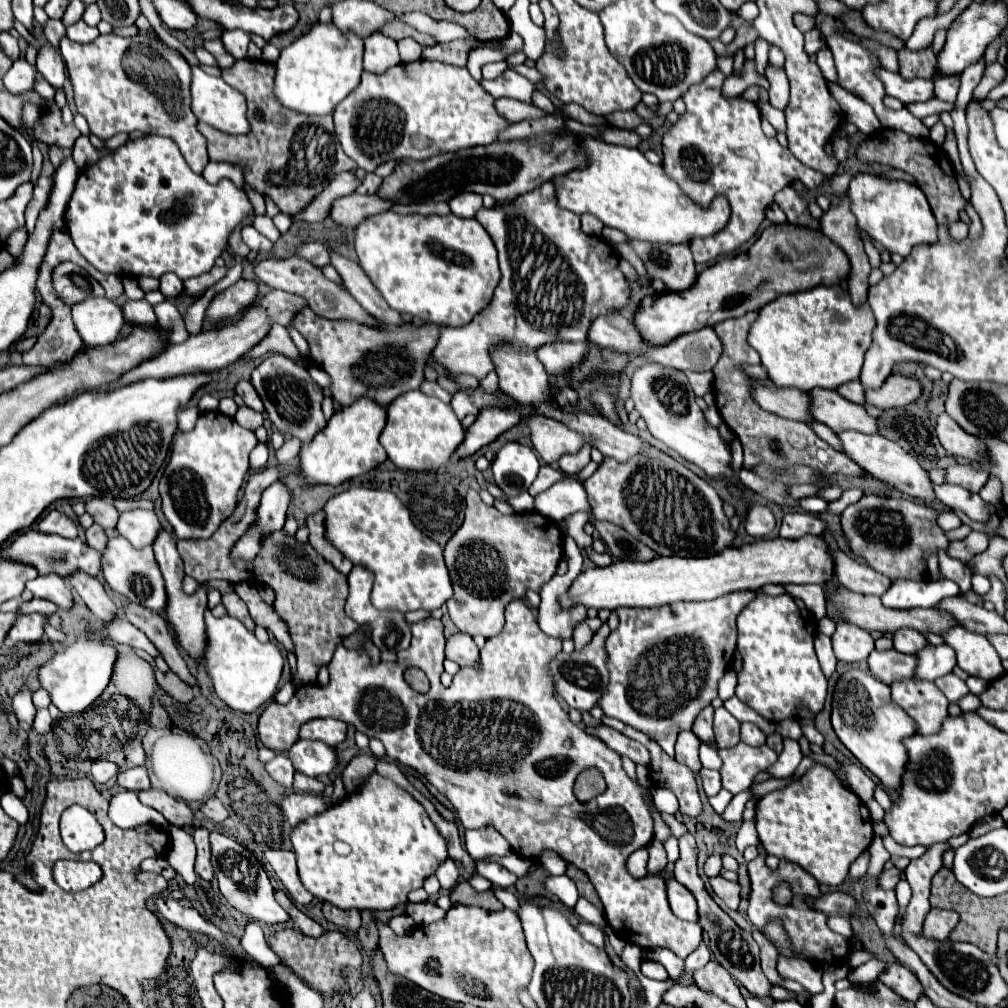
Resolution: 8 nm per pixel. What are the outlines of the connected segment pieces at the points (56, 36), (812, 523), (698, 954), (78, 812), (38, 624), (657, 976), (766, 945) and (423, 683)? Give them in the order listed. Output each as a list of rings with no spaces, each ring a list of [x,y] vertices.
[[[48,20],[46,24],[44,24],[44,36],[46,36],[46,40],[54,46],[54,48],[58,48],[58,42],[60,42],[60,38],[66,34],[66,28],[64,28],[64,24],[60,22],[60,20]]]
[[[802,511],[802,514],[786,514],[782,520],[782,538],[800,538],[806,534],[819,536],[827,529],[826,523],[817,515]]]
[[[700,944],[700,948],[696,948],[686,960],[686,972],[682,974],[682,980],[694,980],[694,970],[706,966],[710,962],[710,950],[706,948],[706,944]]]
[[[70,806],[64,810],[60,832],[68,850],[76,854],[96,848],[104,838],[104,832],[98,820],[82,806]]]
[[[28,614],[28,616],[20,616],[16,620],[16,624],[10,628],[6,640],[4,640],[4,646],[12,648],[16,646],[18,642],[38,642],[44,638],[44,626],[48,622],[48,616],[44,614]]]
[[[644,960],[640,968],[642,968],[642,974],[648,978],[654,978],[654,980],[666,980],[668,978],[668,972],[664,970],[664,966],[654,962],[654,960]]]
[[[752,930],[752,936],[754,936],[754,940],[756,940],[758,946],[760,946],[760,960],[762,960],[762,970],[764,970],[764,974],[766,974],[766,978],[768,978],[774,986],[780,986],[780,982],[782,982],[784,978],[782,978],[782,976],[778,974],[778,970],[776,970],[776,962],[778,962],[778,952],[776,952],[776,948],[764,938],[762,932]]]
[[[408,668],[408,670],[404,672],[404,678],[406,678],[406,682],[408,682],[416,692],[428,692],[428,688],[430,688],[428,678],[426,678],[426,674],[424,674],[420,668]]]

